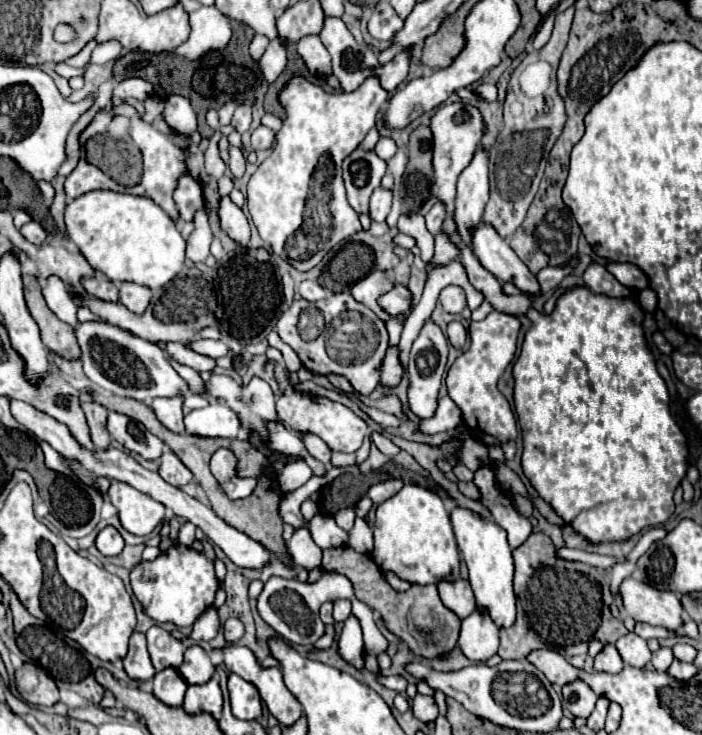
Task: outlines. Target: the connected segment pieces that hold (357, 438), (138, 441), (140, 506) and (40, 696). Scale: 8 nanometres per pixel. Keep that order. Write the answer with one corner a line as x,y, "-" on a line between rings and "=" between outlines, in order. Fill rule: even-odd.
276,363
274,371
276,371
278,385
282,389
282,397
276,401
276,411
278,411
278,417
280,417
280,421
284,425
288,425
288,427
292,427
292,429
296,429
300,433
314,433
314,435
318,435
332,451
354,453
354,451
360,449
362,439
371,434
371,429
360,417
356,417
348,407
338,405
338,403
330,401
330,399
316,399
312,395
302,395
302,393
292,391
286,385
284,367
=
110,411
107,429
114,441
118,441
128,451
136,451
146,461
158,461
162,457
164,441
142,429
136,421
128,419
126,415
=
112,481
108,497
118,509
122,527
132,535
152,533
164,517
164,505
120,481
=
24,663
16,669
16,689
30,705
54,705
58,701
58,687
54,679
34,663

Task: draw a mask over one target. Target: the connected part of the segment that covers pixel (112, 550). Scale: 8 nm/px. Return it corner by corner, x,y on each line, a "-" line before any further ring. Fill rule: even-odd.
104,527
96,537
96,549
106,557
118,555
122,547
124,547
124,539
120,537
120,533
114,527

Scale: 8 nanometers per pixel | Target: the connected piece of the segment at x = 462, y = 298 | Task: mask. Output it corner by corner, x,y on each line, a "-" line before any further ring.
448,285
448,287
444,287
442,293
440,293
440,303
442,303
442,307
444,307
448,313
458,315
458,313
462,313
462,309
466,307
466,295
464,295
464,291
462,291
460,287

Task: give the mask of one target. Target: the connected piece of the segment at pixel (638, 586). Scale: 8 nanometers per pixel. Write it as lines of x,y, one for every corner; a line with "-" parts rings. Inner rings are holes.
628,577
620,585
620,595
626,613
634,621
664,627
668,631
678,631
682,627
682,601
672,591
658,591
644,581

